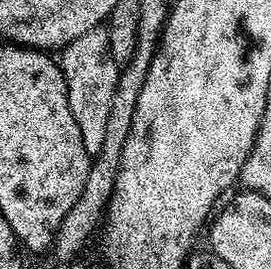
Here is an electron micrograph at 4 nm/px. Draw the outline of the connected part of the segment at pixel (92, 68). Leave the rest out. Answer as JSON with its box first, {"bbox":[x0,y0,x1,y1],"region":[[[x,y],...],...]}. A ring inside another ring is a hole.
{"bbox":[58,25,121,156],"region":[[[98,25],[90,32],[82,32],[82,36],[78,36],[78,40],[74,40],[59,51],[58,61],[68,89],[68,107],[70,112],[74,112],[78,132],[82,132],[82,144],[86,146],[86,152],[89,156],[95,156],[98,152],[102,152],[106,119],[110,116],[110,103],[114,101],[114,88],[118,84],[121,72],[121,67],[110,56],[107,29],[103,25]]]}

